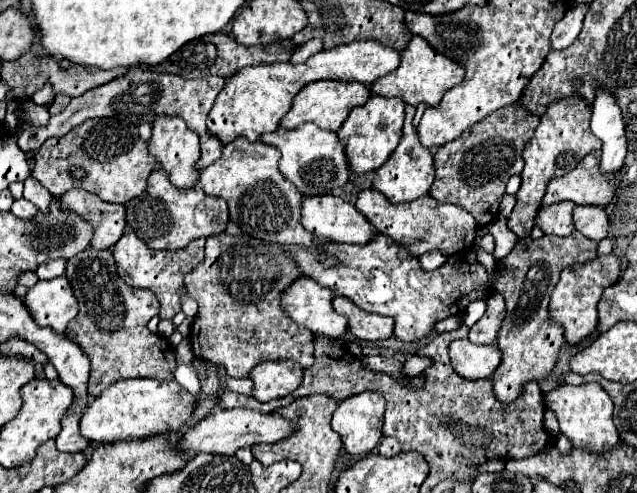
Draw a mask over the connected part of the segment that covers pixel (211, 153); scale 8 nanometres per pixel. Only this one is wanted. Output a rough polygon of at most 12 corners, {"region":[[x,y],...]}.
{"region":[[208,137],[202,143],[196,169],[204,167],[220,159],[222,145],[216,137]]}

